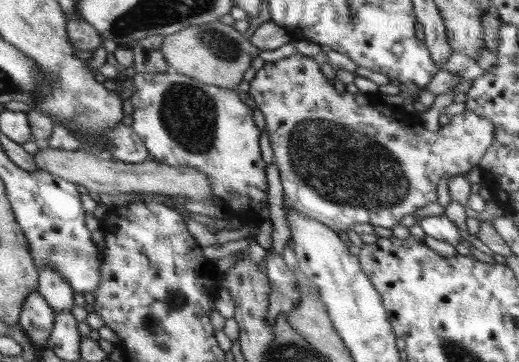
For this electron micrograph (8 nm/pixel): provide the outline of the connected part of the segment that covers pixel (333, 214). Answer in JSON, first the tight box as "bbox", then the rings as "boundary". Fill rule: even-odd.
{"bbox":[248,53,495,232],"boundary":[[[300,53],[293,54],[289,58],[283,58],[279,62],[265,61],[262,66],[258,66],[258,71],[250,82],[248,94],[254,100],[256,108],[264,114],[266,130],[273,150],[272,160],[277,164],[280,172],[284,206],[290,206],[290,208],[294,208],[300,214],[310,216],[337,232],[343,231],[354,224],[365,222],[374,226],[392,229],[395,224],[401,223],[403,216],[413,214],[418,208],[423,208],[430,202],[437,201],[437,184],[439,184],[441,177],[444,174],[448,174],[450,177],[462,173],[466,174],[473,166],[478,164],[480,158],[485,154],[485,151],[495,138],[495,125],[490,120],[477,116],[474,112],[466,111],[464,114],[451,115],[449,124],[443,125],[437,132],[431,132],[430,129],[423,127],[417,118],[406,110],[403,110],[403,115],[397,118],[395,111],[393,112],[393,110],[389,110],[385,106],[373,105],[368,102],[367,95],[363,93],[337,93],[333,83],[331,84],[321,72],[318,59],[310,58]]]}

